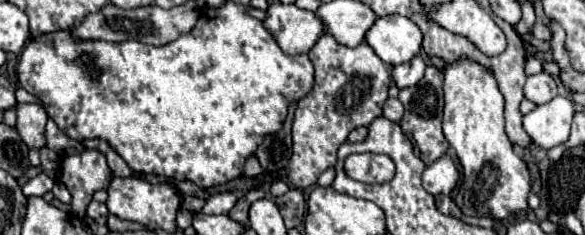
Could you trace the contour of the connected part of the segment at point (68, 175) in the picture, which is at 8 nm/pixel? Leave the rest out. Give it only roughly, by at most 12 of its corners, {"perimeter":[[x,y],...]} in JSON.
{"perimeter":[[98,150],[66,156],[60,182],[82,218],[96,190],[108,188],[110,168]]}

